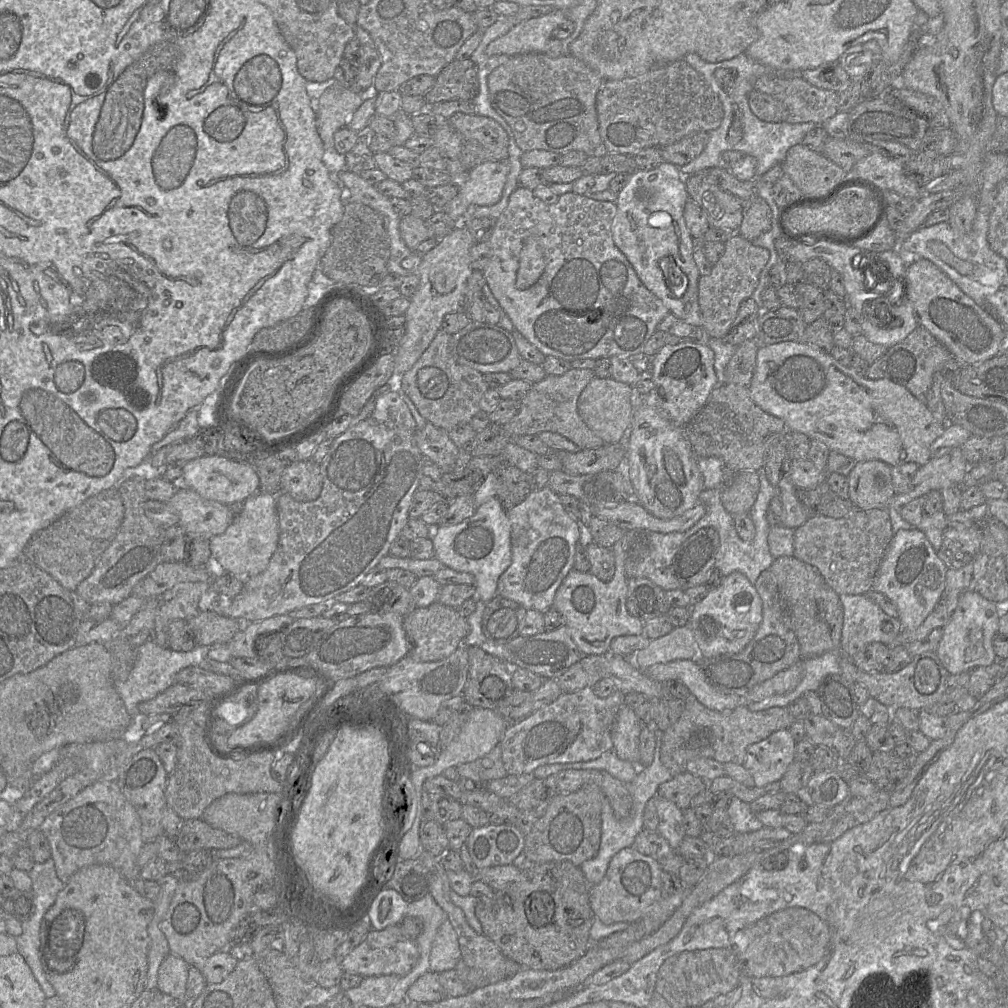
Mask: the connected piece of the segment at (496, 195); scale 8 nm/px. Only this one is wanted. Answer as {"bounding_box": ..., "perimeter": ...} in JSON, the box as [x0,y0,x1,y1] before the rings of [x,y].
{"bounding_box":[436,161,510,224],"perimeter":[[[509,161],[484,162],[471,169],[463,180],[454,180],[457,183],[459,192],[457,196],[448,202],[444,207],[436,210],[443,210],[458,224],[464,222],[465,214],[471,205],[492,206],[499,202],[510,171]]]}

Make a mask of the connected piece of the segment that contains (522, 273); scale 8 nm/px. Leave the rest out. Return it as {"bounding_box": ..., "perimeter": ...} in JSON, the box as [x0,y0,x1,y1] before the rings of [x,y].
{"bounding_box":[517,238,545,290],"perimeter":[[[526,238],[520,253],[517,289],[526,290],[533,286],[542,276],[544,269],[545,259],[541,246],[535,238]]]}

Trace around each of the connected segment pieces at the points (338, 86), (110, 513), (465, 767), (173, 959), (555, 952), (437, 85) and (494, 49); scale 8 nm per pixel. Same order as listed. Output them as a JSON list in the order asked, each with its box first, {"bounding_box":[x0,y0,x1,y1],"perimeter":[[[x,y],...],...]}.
[{"bounding_box":[314,78,368,149],"perimeter":[[[332,78],[320,82],[320,91],[314,93],[316,125],[325,149],[334,148],[334,134],[346,126],[349,118],[367,99],[368,92],[355,93],[345,84]]]},{"bounding_box":[22,487,124,591],"perimeter":[[[117,487],[103,490],[66,511],[48,527],[37,531],[26,544],[22,559],[50,574],[67,590],[75,591],[80,582],[91,574],[99,557],[110,545],[123,521],[123,517],[124,505]]]},{"bounding_box":[456,745,507,782],"perimeter":[[[500,745],[494,747],[485,756],[456,767],[459,778],[468,778],[474,781],[489,782],[501,779],[507,775]]]},{"bounding_box":[157,954,190,999],"perimeter":[[[169,954],[158,970],[157,988],[176,999],[183,999],[190,966],[181,957]]]},{"bounding_box":[475,862,593,971],"perimeter":[[[546,862],[528,864],[521,869],[515,882],[492,895],[476,900],[475,916],[481,924],[483,935],[489,938],[502,954],[522,969],[553,971],[572,964],[583,956],[590,946],[590,929],[593,913],[590,906],[590,884],[580,866],[571,862]]]},{"bounding_box":[425,59,479,105],"perimeter":[[[454,59],[435,76],[434,85],[425,94],[427,105],[447,101],[473,101],[479,93],[478,67],[470,59]]]},{"bounding_box":[486,10,567,56],"perimeter":[[[563,10],[528,19],[514,25],[505,35],[493,40],[486,48],[488,56],[544,53],[553,30],[567,21]]]}]

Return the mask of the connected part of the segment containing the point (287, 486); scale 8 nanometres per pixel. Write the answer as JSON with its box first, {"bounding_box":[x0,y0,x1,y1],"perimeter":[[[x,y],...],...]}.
{"bounding_box":[280,460,322,502],"perimeter":[[[299,460],[286,466],[281,475],[280,493],[289,494],[300,502],[317,499],[322,489],[320,465],[309,460]]]}

